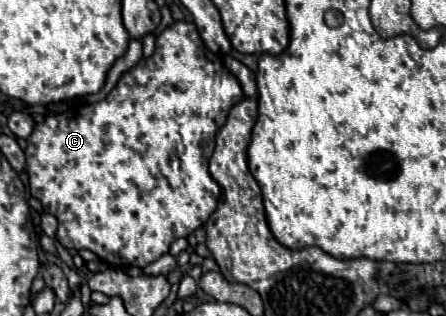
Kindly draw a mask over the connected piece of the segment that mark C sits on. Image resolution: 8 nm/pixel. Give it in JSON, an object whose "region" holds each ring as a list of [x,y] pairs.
{"region":[[[177,21],[171,27],[167,27],[155,43],[155,53],[149,59],[139,61],[131,71],[127,71],[121,81],[117,83],[117,87],[107,95],[105,103],[93,103],[93,105],[85,105],[77,111],[69,111],[69,113],[57,113],[57,115],[49,115],[43,123],[39,123],[31,137],[27,139],[27,149],[25,149],[25,157],[27,157],[27,173],[29,173],[29,189],[31,195],[37,197],[43,203],[43,209],[51,215],[57,217],[59,221],[59,229],[57,229],[57,239],[63,247],[67,249],[89,249],[95,255],[99,255],[103,261],[107,261],[113,269],[127,269],[131,265],[135,267],[147,267],[149,263],[157,261],[161,255],[169,253],[169,245],[179,239],[179,237],[189,237],[195,229],[203,227],[207,223],[207,219],[211,217],[211,213],[215,211],[219,197],[221,197],[221,187],[219,183],[209,175],[207,163],[209,157],[215,149],[215,133],[225,125],[227,121],[227,113],[233,105],[237,105],[243,99],[243,91],[239,87],[239,81],[229,73],[229,69],[225,67],[223,59],[215,53],[211,53],[199,33],[197,27],[193,23],[185,23],[185,21]]]}

